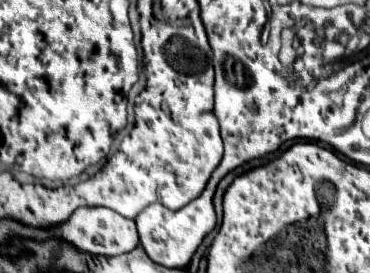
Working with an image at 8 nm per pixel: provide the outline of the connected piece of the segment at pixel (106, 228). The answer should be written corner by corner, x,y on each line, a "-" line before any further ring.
101,206
77,208
77,212
73,212
69,220
57,224
55,228
51,226
49,230
41,230
41,234
47,234
49,238
63,238
83,252
101,254
101,256
125,254
125,252
131,252
135,246
139,246
135,220
125,220
125,216
121,216
109,208
101,208

